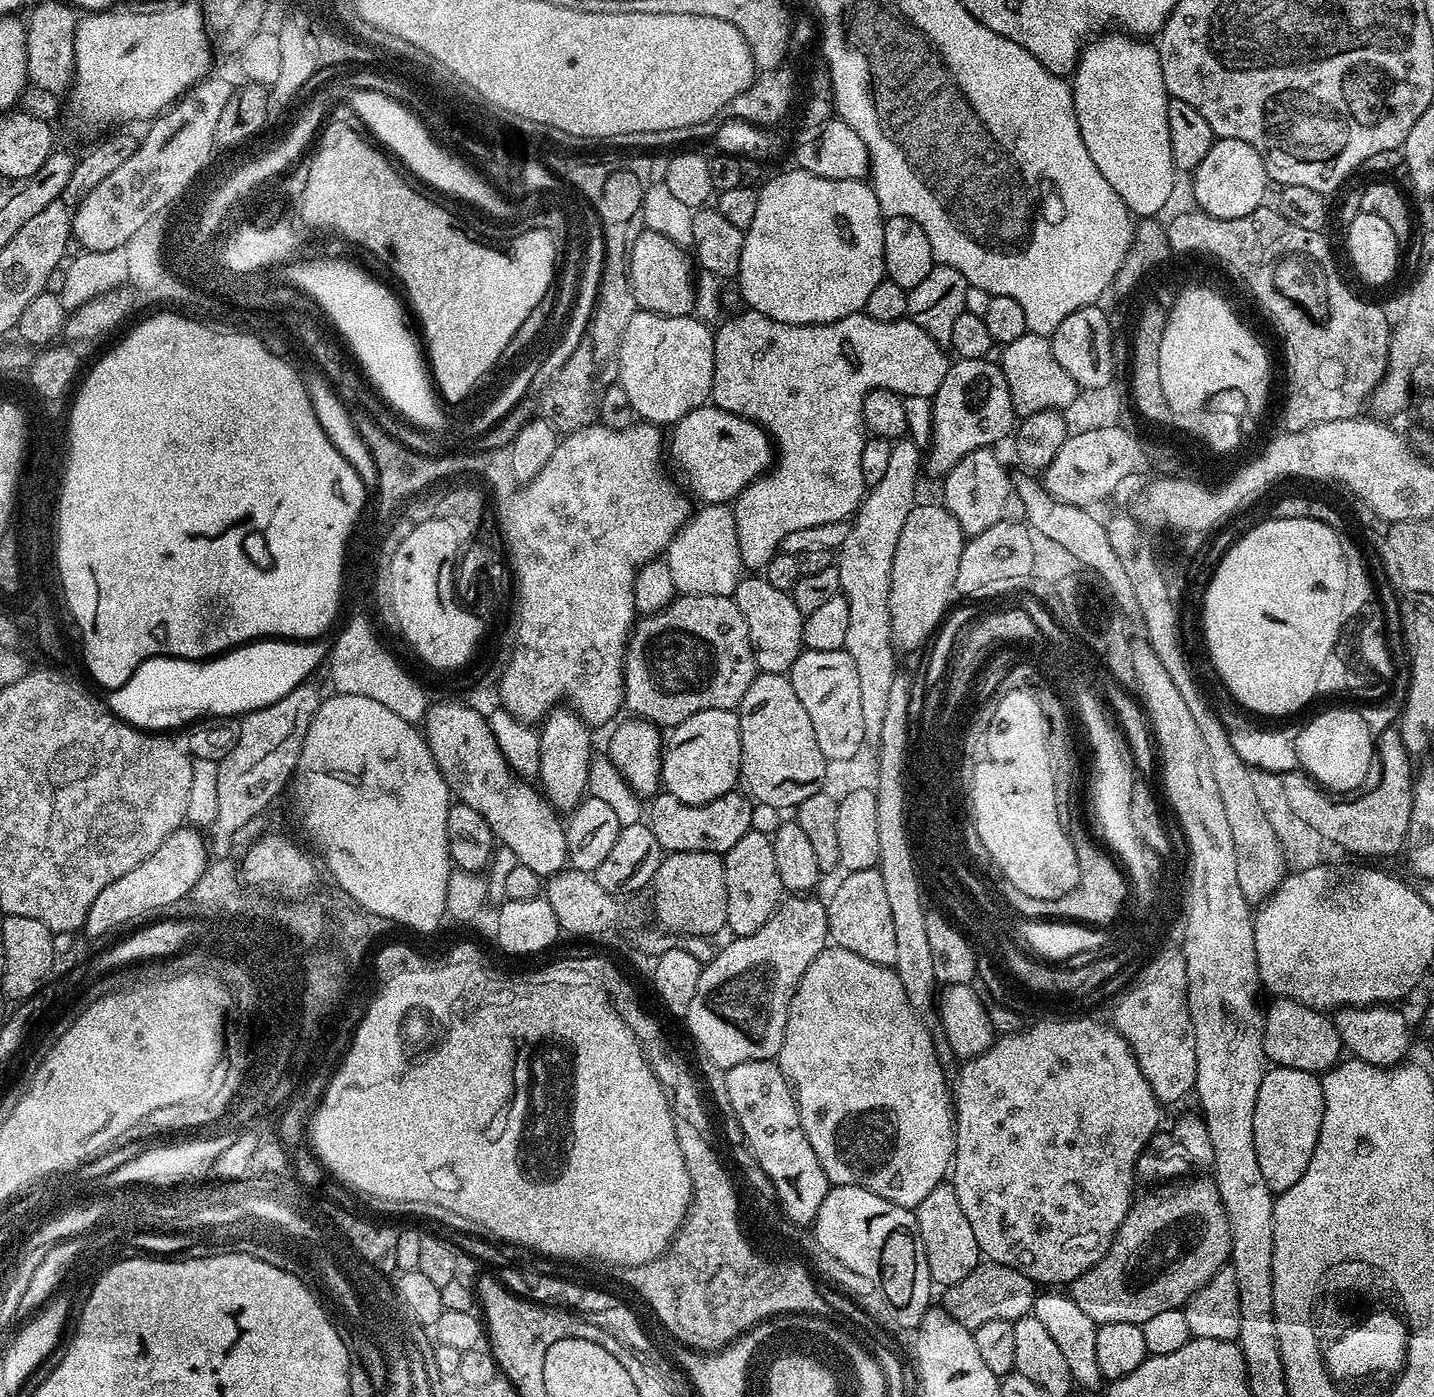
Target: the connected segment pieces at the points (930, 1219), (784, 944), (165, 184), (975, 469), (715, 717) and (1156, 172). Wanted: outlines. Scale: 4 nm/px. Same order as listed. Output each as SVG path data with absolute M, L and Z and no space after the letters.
M941 1182L934 1186L934 1190L930 1190L930 1194L926 1194L926 1198L922 1198L920 1205L915 1208L914 1215L926 1254L926 1266L930 1266L933 1285L941 1289L948 1288L954 1282L962 1282L962 1278L966 1278L970 1270L980 1265L982 1253L978 1238L974 1238L974 1229L970 1227L951 1183Z
M792 894L781 903L776 909L775 914L764 924L753 936L737 936L729 939L729 944L725 948L721 947L717 951L716 957L709 964L703 965L698 978L698 990L694 990L694 999L690 1002L690 1010L686 1017L688 1023L688 1032L696 1039L699 1051L711 1061L716 1062L722 1069L730 1069L738 1066L742 1062L750 1062L751 1060L771 1060L779 1057L780 1047L784 1041L784 1031L786 1030L786 1022L788 1021L788 1007L794 998L794 994L798 990L798 982L802 982L802 974L806 974L806 970L810 966L810 962L814 962L814 958L818 958L818 954L826 947L829 947L830 937L828 935L828 910L825 901L822 899L815 900L812 894Z
M215 76L201 80L171 108L155 117L147 125L148 133L143 134L134 154L81 197L71 213L71 239L75 243L77 240L83 251L121 248L176 192L184 196L189 191L188 187L207 166L212 150L217 147L214 130L234 93L230 81Z
M978 448L966 455L949 471L943 480L942 503L959 522L967 537L974 537L1005 517L1008 496L1012 494L1012 478L1002 468L999 458L990 448Z
M702 710L696 712L686 722L671 729L666 747L662 752L660 775L663 787L674 798L687 804L708 804L714 798L733 791L741 779L740 774L740 717L732 710Z
M1108 34L1097 35L1083 45L1076 71L1070 76L1078 130L1094 166L1114 186L1129 213L1155 217L1166 205L1178 175L1170 154L1170 97L1162 78L1160 54L1147 39L1131 34L1104 35Z

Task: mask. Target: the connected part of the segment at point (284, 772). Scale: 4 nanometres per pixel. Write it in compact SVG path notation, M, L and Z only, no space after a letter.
M308 682L286 693L278 702L243 715L237 745L218 764L218 814L215 822L208 826L208 830L236 840L249 823L257 819L260 809L271 805L277 799L275 797L283 787L284 789L287 787L291 775L296 769L297 758L301 752L301 742L305 738L312 716L320 708L321 699L322 693L312 685L312 682Z

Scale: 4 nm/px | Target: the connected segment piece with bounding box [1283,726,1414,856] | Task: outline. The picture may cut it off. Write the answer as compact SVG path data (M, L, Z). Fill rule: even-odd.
M1393 726L1378 737L1380 781L1365 796L1360 796L1357 800L1333 798L1328 794L1323 796L1324 792L1307 775L1295 771L1283 773L1286 802L1290 802L1298 818L1310 822L1310 826L1314 826L1314 830L1318 830L1318 834L1322 834L1337 849L1345 848L1360 856L1388 856L1405 847L1410 826L1414 777L1412 764L1413 757L1408 755L1399 727Z

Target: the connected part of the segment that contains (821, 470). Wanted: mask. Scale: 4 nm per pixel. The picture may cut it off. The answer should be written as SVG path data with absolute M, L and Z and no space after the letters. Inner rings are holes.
M744 310L741 316L732 316L720 329L717 327L714 335L716 341L714 342L714 378L712 379L711 403L727 412L744 416L763 427L778 449L778 459L775 461L774 467L742 489L734 501L738 550L744 568L760 570L772 561L772 557L783 545L786 534L790 534L794 530L806 530L806 526L822 526L826 522L847 521L859 508L866 495L866 485L862 478L862 450L866 439L862 406L866 394L870 394L875 388L885 388L894 390L899 396L905 398L911 398L911 396L935 397L938 386L942 386L942 378L946 378L948 373L950 357L944 353L947 351L941 344L934 338L930 338L930 334L926 334L926 330L922 330L922 326L918 326L913 320L905 318L898 322L874 322L874 318L864 315L863 312L855 312L852 316L835 320L829 324L787 324L778 322L774 318L766 318L761 312Z

